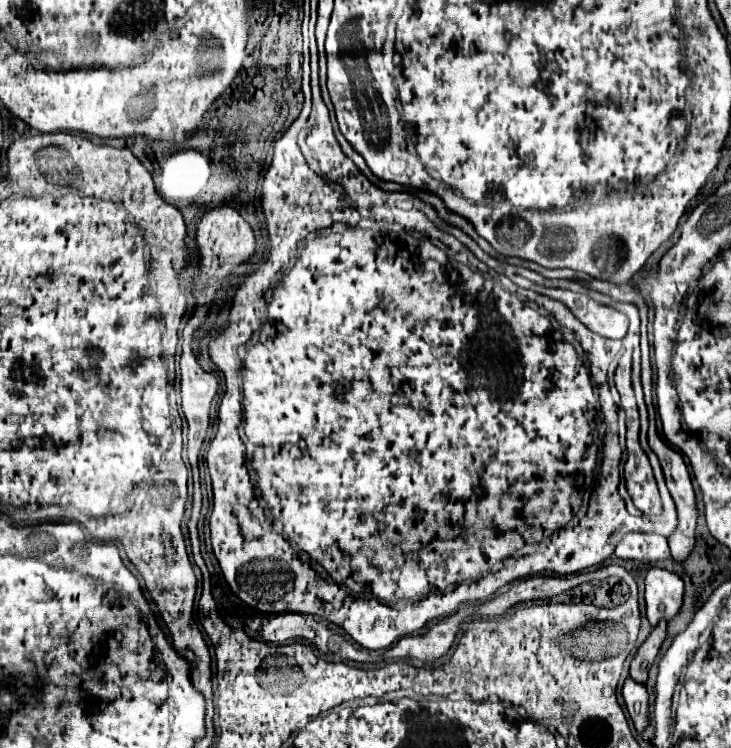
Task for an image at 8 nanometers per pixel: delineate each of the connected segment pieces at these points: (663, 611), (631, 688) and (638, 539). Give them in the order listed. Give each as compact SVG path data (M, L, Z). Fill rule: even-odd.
M650 568L646 572L646 614L652 626L660 618L670 620L682 606L684 582L674 572L664 568Z
M626 678L624 686L622 686L622 696L624 696L626 708L630 712L630 718L632 718L634 726L636 726L636 730L642 732L648 726L648 720L646 720L646 712L648 712L646 686L632 680L632 678Z
M628 532L616 546L614 554L624 560L638 560L648 564L670 558L666 538L656 532Z

